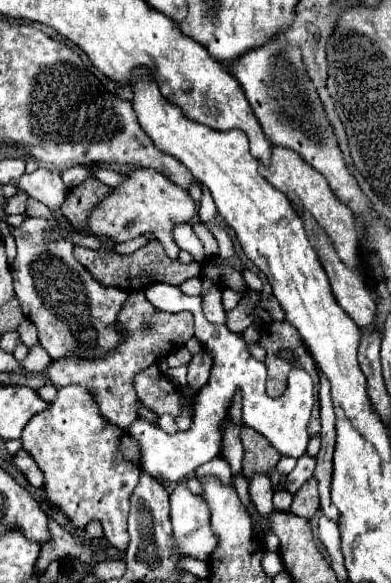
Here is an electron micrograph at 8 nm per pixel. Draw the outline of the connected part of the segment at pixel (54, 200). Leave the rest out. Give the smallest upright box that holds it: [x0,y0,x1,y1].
[19,168,79,232]

